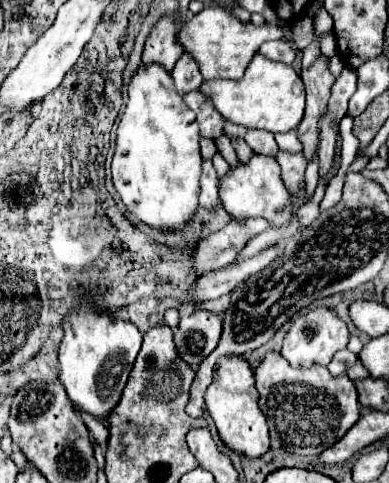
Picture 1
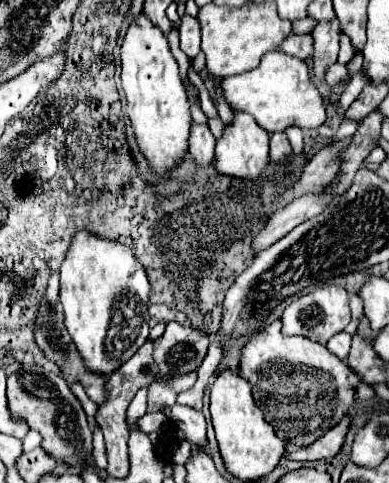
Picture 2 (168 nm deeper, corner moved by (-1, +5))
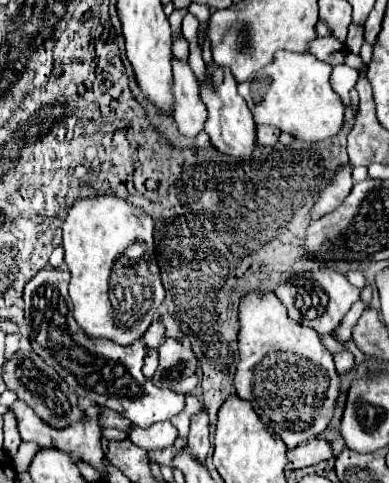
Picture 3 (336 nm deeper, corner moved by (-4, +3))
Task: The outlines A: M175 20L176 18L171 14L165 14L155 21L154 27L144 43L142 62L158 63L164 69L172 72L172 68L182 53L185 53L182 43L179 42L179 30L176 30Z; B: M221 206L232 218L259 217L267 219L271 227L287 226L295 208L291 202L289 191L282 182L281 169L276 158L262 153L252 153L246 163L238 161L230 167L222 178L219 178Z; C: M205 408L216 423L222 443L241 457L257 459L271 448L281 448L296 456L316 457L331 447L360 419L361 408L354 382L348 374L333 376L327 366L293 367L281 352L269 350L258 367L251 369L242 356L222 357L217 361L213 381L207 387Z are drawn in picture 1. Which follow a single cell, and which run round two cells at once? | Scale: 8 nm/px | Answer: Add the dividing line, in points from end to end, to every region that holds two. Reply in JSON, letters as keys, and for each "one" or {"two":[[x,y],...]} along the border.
{"A":"one","B":"one","C":{"two":[[253,369],[254,386],[259,395],[257,404],[264,415],[268,427],[271,447]]}}

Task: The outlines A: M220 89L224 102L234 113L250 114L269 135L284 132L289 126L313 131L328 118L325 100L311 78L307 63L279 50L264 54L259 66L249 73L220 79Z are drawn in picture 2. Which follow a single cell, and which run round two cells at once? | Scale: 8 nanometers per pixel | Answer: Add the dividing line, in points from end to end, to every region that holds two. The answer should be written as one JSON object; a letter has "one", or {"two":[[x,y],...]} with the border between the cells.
{"A":"one"}

